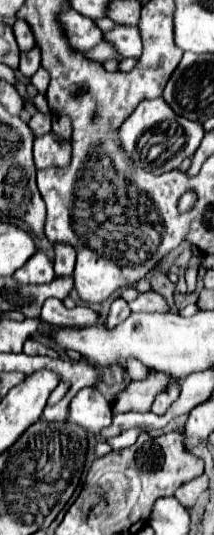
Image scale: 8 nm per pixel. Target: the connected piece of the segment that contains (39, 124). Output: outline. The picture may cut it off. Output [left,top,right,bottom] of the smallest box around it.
[28,112,51,137]

